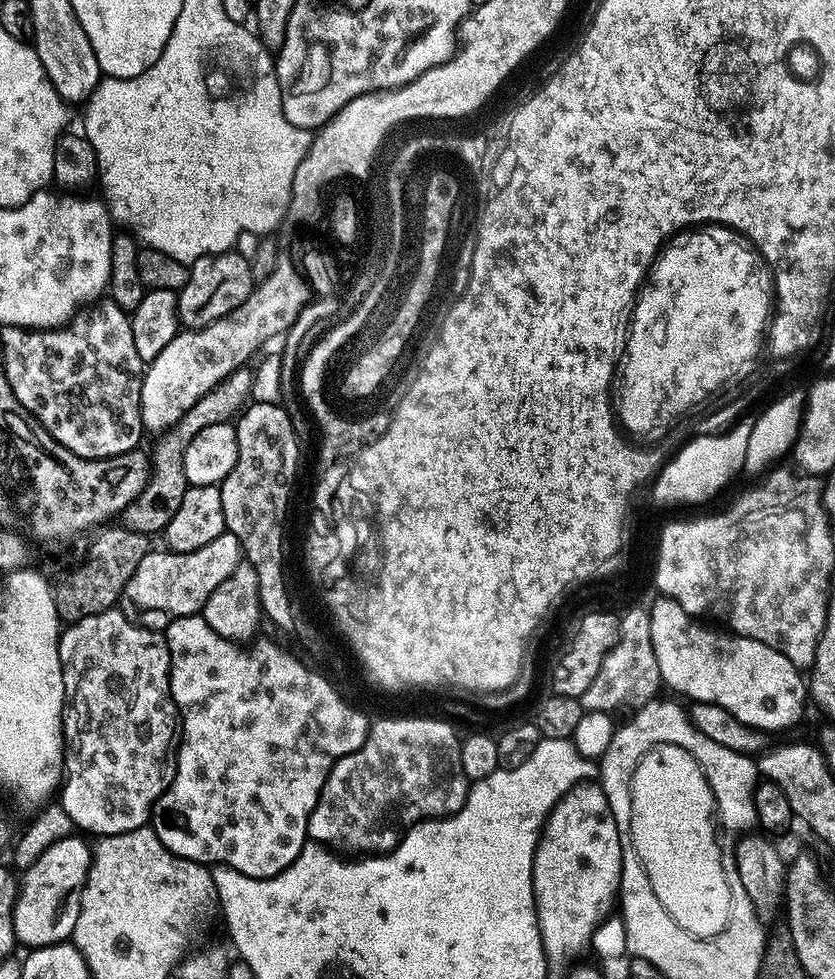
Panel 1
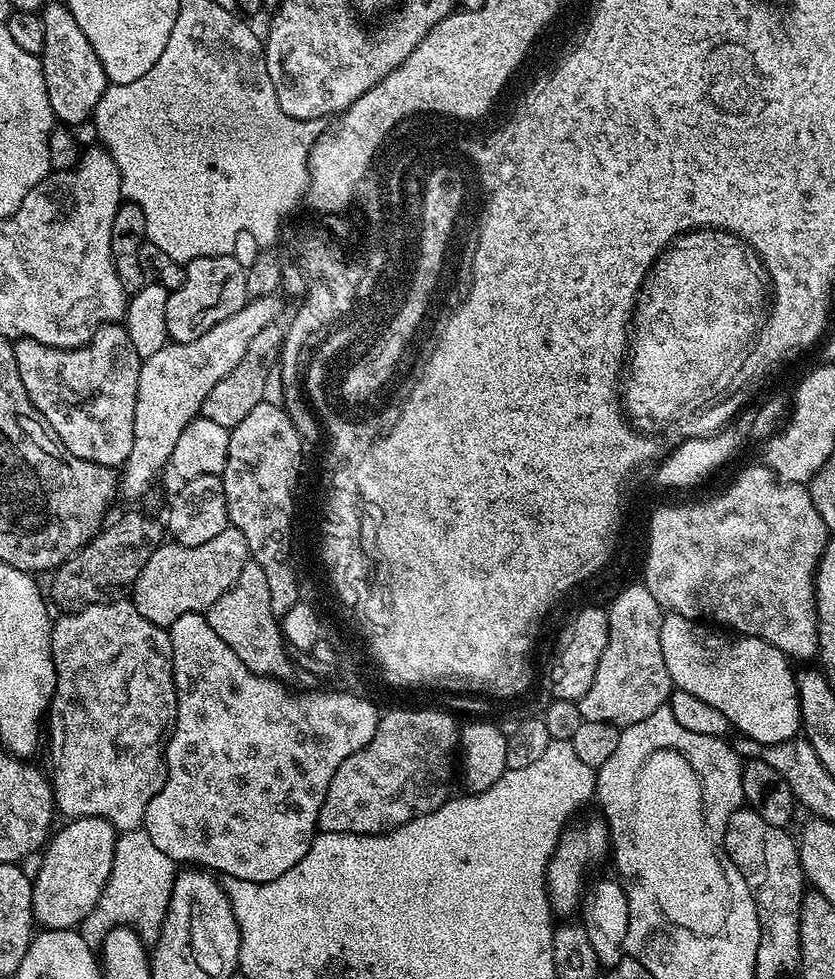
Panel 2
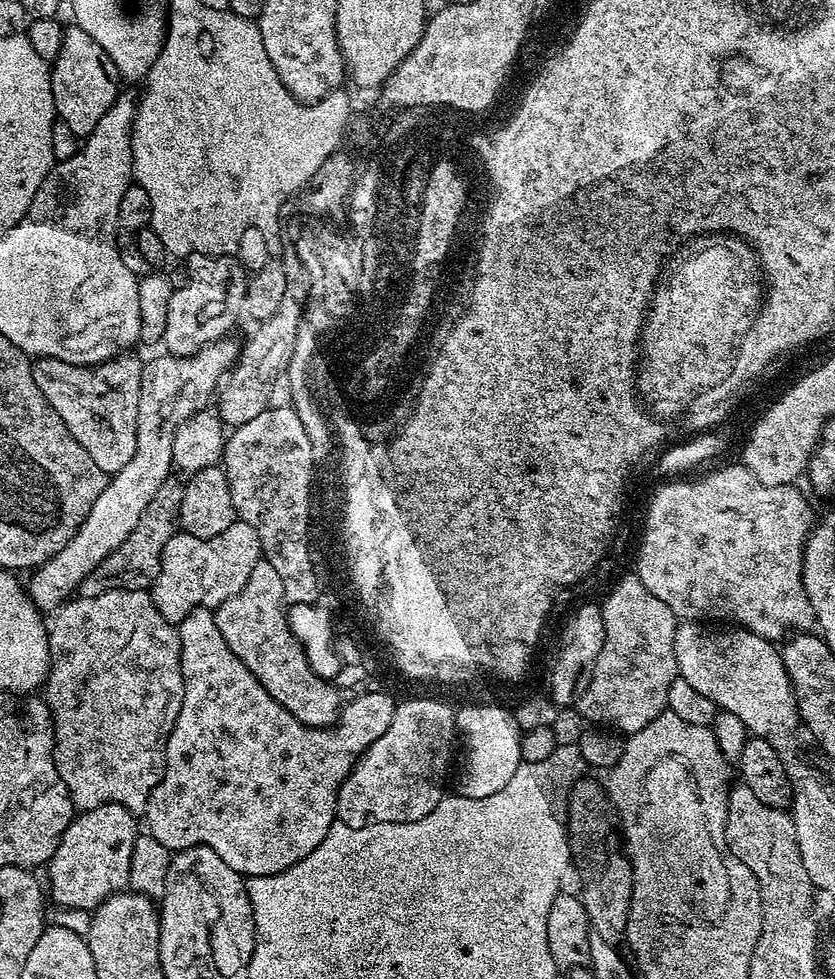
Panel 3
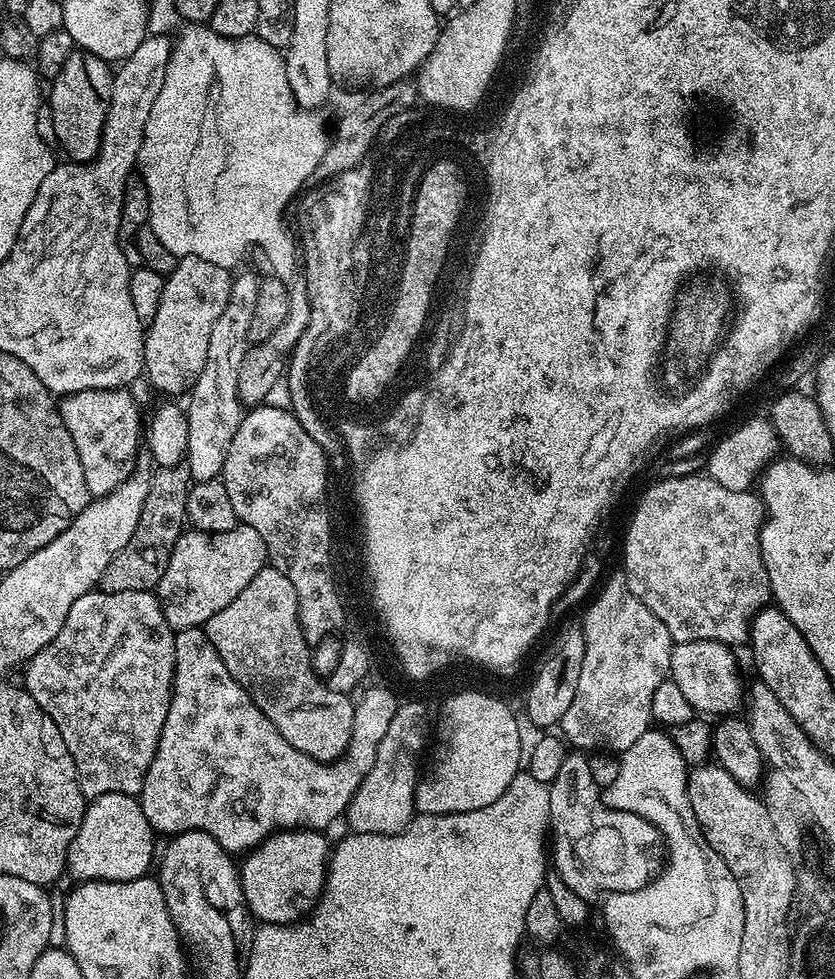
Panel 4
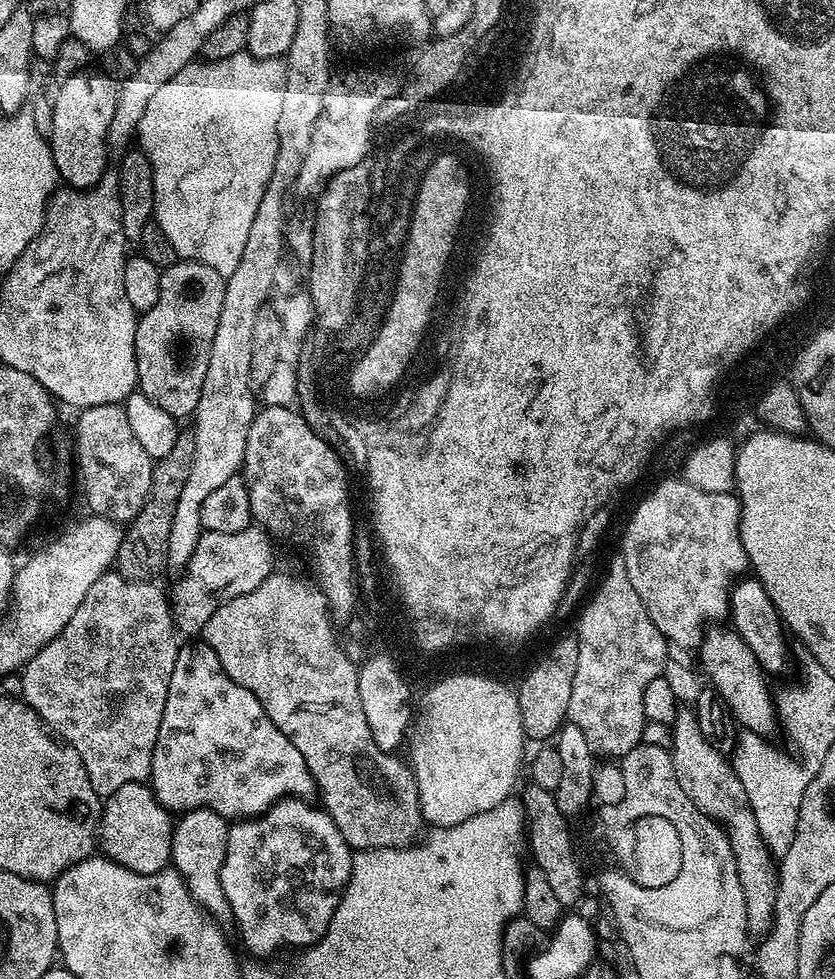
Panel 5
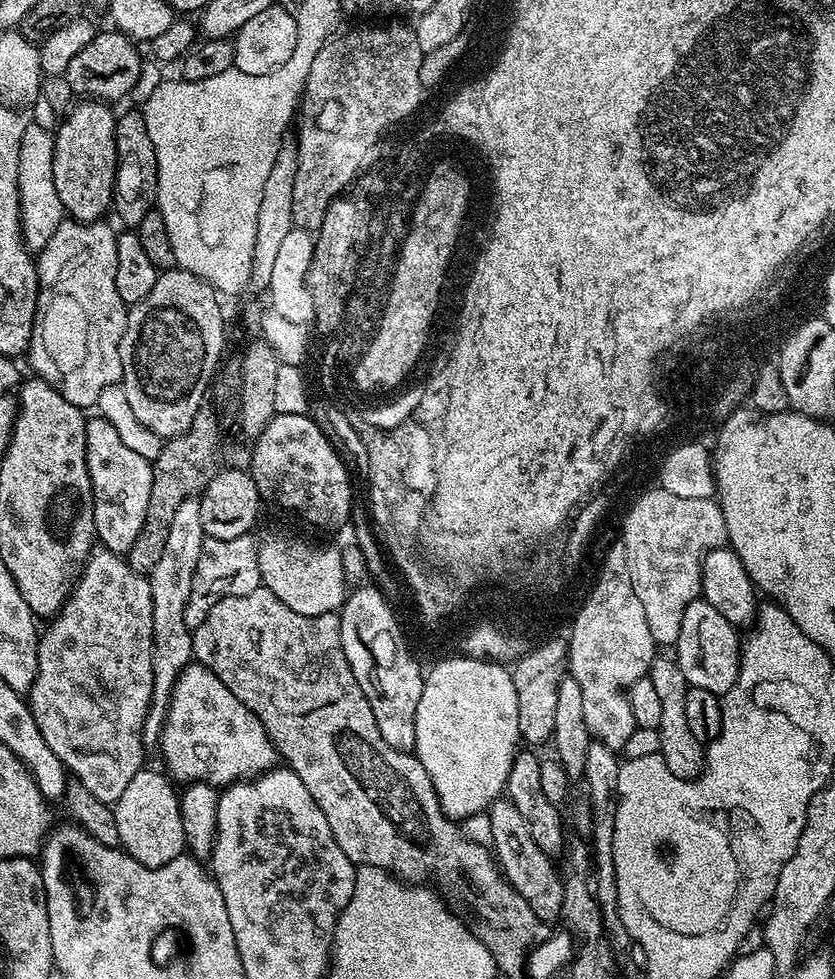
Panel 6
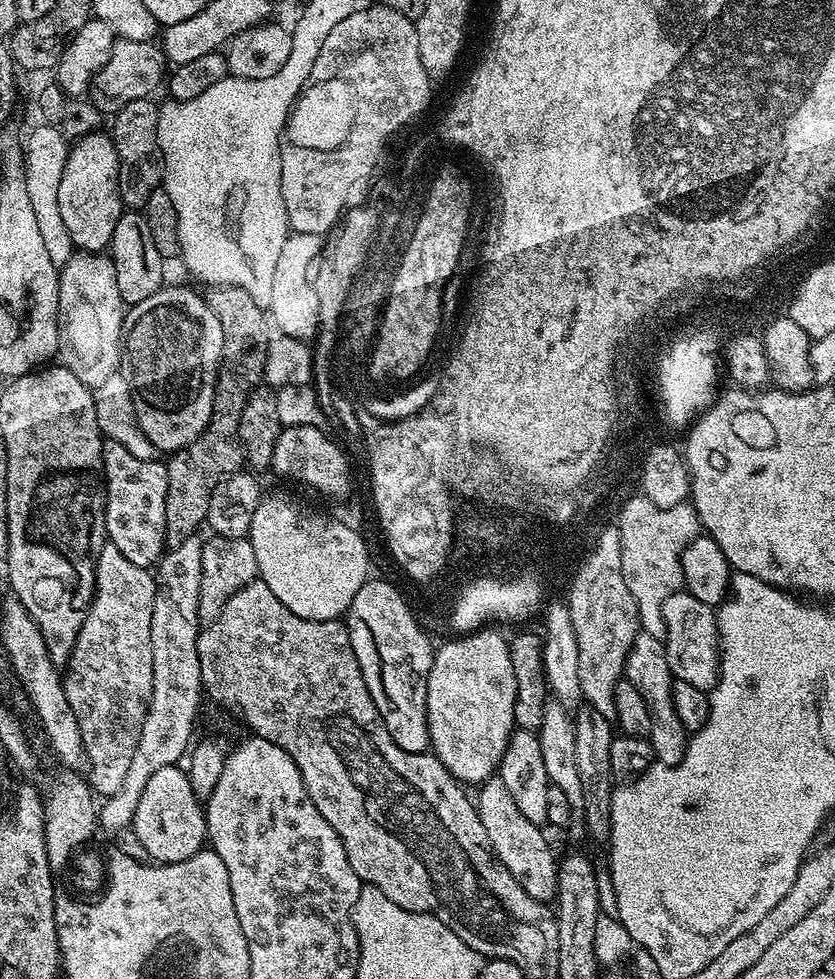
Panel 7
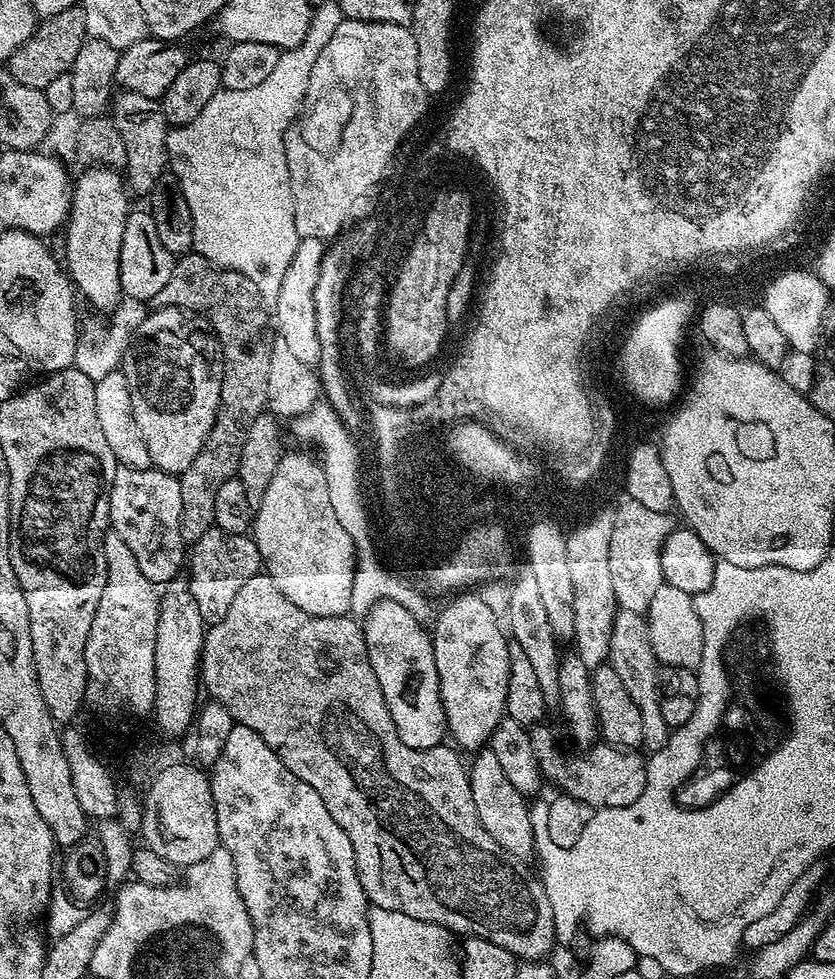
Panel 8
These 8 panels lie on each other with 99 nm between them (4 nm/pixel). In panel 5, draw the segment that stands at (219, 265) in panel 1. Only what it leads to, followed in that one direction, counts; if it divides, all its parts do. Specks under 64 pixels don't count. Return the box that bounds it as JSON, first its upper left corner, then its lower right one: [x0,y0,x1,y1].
[136,259,225,418]

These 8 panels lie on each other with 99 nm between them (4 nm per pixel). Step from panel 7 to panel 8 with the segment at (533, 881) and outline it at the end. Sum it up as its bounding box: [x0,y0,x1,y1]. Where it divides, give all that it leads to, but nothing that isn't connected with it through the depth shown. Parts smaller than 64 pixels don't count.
[467,750,538,858]

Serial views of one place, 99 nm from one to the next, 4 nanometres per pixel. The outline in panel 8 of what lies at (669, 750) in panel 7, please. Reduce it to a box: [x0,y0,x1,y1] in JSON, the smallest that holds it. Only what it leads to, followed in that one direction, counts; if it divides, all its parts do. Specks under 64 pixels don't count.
[607,611,670,753]

